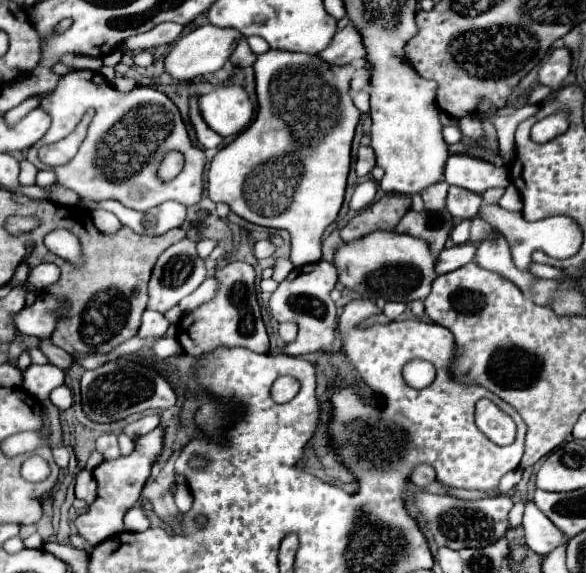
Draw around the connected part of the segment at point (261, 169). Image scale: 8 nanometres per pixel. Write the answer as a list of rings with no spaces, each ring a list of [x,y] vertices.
[[[268,50],[258,56],[254,72],[258,114],[234,142],[220,148],[212,158],[208,170],[208,194],[214,202],[226,202],[232,212],[252,224],[288,230],[292,236],[290,262],[294,266],[312,264],[320,260],[320,238],[336,220],[344,200],[350,170],[350,146],[360,118],[360,110],[350,98],[354,66],[328,66],[320,56]]]

